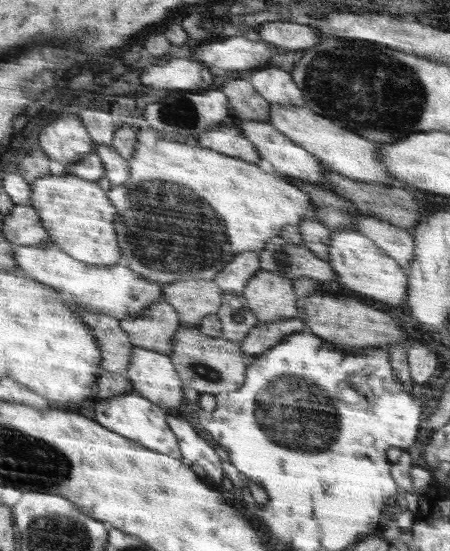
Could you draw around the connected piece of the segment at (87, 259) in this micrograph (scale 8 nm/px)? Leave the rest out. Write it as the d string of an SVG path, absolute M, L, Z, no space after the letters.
M63 174L62 176L45 176L33 182L31 186L31 198L29 205L39 215L45 232L49 233L49 243L55 244L69 256L90 265L103 265L117 263L121 258L121 247L115 233L115 216L117 208L107 197L108 191L103 190L96 182L83 180L73 175Z

